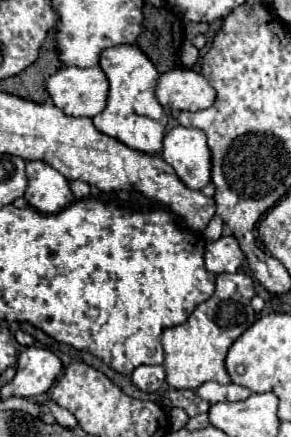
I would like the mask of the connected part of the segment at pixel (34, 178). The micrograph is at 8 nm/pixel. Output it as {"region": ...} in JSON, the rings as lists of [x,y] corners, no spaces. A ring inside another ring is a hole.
{"region":[[[27,162],[27,190],[25,200],[29,206],[43,214],[55,214],[73,202],[69,182],[45,162]]]}

